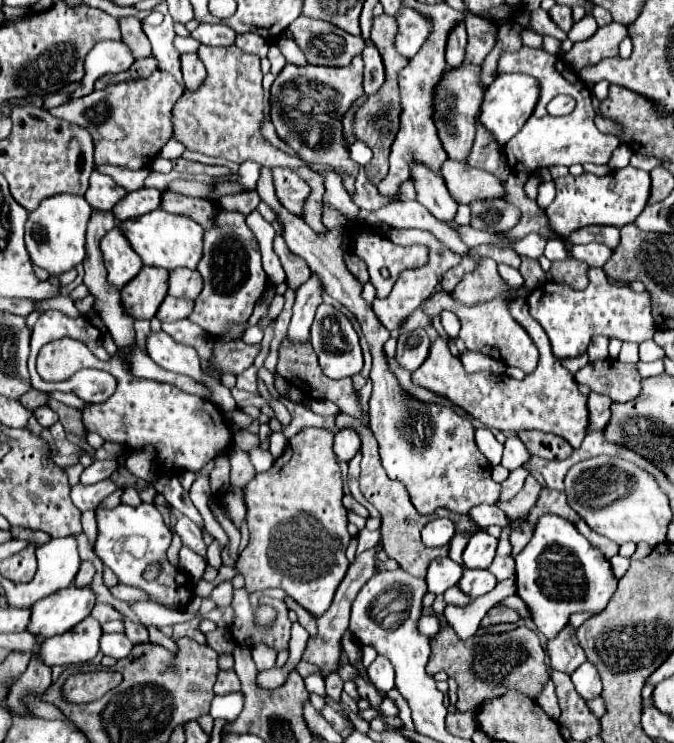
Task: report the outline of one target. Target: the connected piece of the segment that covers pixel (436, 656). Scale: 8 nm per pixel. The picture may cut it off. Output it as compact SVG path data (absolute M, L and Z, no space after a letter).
M445 626L431 642L431 656L425 668L429 674L447 672L449 678L457 680L457 710L475 710L481 700L497 698L507 692L521 692L531 700L537 700L543 686L551 678L545 666L545 652L541 650L541 640L537 632L527 626L517 626L509 632L489 634L479 630L469 640L459 640L451 626Z

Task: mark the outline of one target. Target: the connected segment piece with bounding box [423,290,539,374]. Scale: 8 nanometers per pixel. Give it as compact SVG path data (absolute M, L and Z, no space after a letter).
M439 290L439 292L435 292L435 294L423 304L423 312L425 312L429 318L435 318L441 310L451 310L451 312L455 312L455 314L459 316L459 320L461 320L459 338L463 340L463 344L465 344L467 350L475 350L475 352L481 352L481 354L493 358L493 360L501 360L501 362L505 362L505 366L517 366L517 368L521 368L525 374L529 374L529 372L535 370L537 360L539 360L537 348L535 348L533 340L529 338L529 334L521 328L521 324L517 324L517 320L509 314L505 300L497 298L497 300L491 300L491 302L487 302L487 304L463 306L463 304L453 302L447 292Z

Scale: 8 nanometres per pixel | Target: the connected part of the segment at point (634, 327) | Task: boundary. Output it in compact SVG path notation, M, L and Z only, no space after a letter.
M589 268L589 286L585 290L573 290L555 282L545 282L527 296L531 316L543 326L549 336L553 354L559 362L583 356L591 336L615 336L623 342L651 340L657 326L651 316L649 294L633 292L629 286L609 282L601 268Z

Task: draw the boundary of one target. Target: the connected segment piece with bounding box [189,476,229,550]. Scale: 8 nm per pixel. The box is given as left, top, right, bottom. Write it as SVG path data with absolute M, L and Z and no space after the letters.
M198 477L192 484L189 493L191 501L204 520L206 530L209 530L209 532L217 538L217 542L219 542L219 546L221 546L221 550L223 550L223 548L229 544L229 536L225 534L225 530L223 530L214 519L208 506L209 495L207 493L210 493L209 477Z

